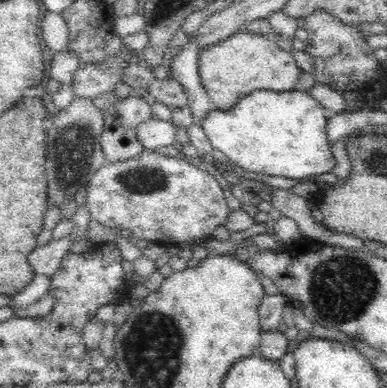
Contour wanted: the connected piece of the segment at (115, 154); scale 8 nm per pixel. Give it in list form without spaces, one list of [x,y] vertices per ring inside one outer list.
[[[138,94],[118,98],[103,111],[104,128],[101,148],[108,163],[129,160],[139,156],[145,148],[137,139],[137,127],[152,117],[149,104]]]

